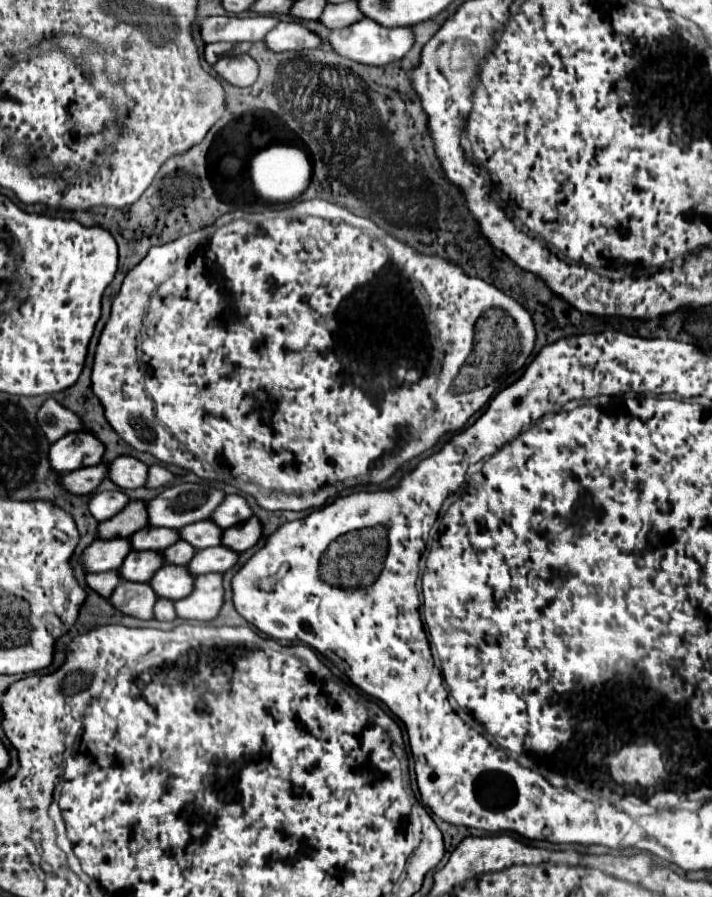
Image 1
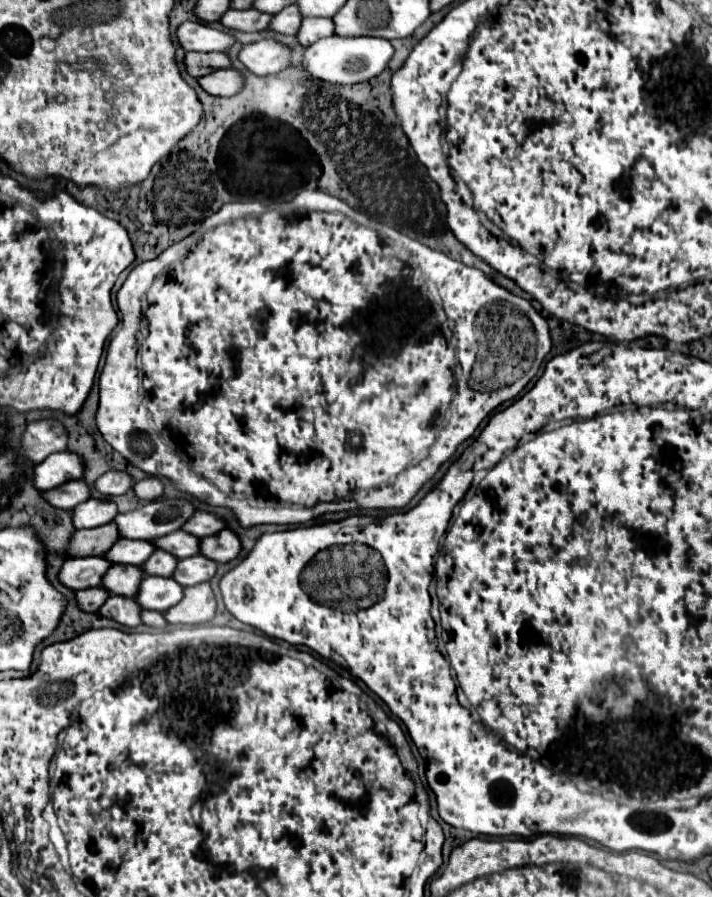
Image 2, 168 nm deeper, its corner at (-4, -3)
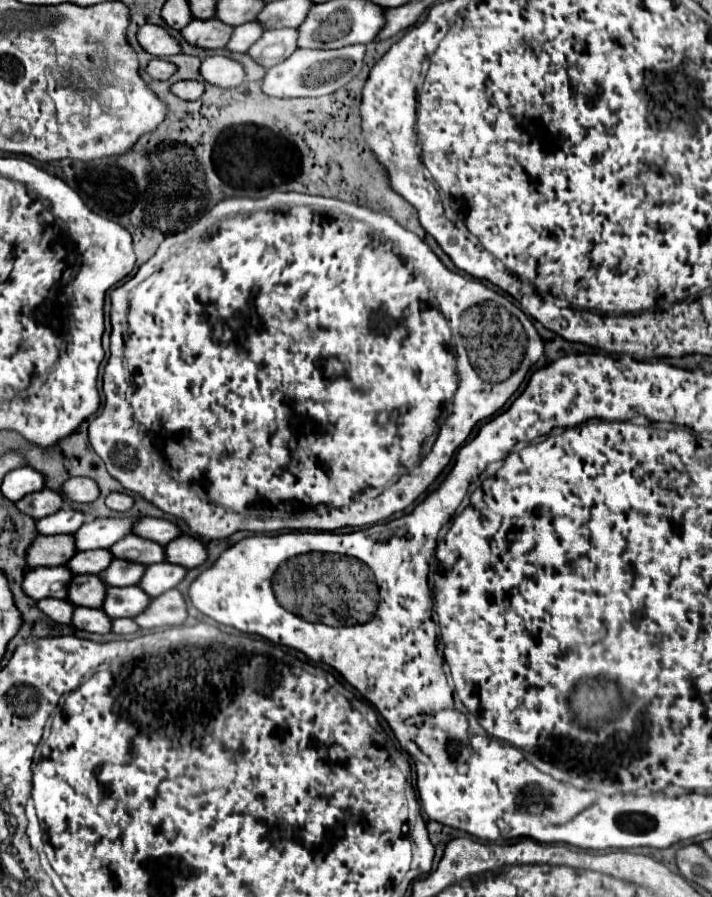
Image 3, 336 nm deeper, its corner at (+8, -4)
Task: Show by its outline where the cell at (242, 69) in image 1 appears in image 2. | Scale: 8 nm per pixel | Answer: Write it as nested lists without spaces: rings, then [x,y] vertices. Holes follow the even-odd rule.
[[[221,68],[199,78],[199,84],[213,96],[235,96],[243,90],[245,78],[237,68]]]

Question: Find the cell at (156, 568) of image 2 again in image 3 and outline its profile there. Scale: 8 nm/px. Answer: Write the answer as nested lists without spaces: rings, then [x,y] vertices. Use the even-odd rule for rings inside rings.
[[[113,559],[109,563],[109,567],[99,573],[101,581],[105,585],[115,585],[115,587],[127,587],[127,585],[133,585],[137,583],[137,579],[141,579],[141,573],[145,571],[143,565],[137,565],[137,563],[129,563],[129,561],[117,561]]]

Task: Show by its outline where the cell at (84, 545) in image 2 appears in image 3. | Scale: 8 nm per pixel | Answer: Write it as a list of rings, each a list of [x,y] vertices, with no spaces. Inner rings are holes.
[[[41,535],[27,549],[29,569],[67,565],[75,555],[75,541],[71,535]]]

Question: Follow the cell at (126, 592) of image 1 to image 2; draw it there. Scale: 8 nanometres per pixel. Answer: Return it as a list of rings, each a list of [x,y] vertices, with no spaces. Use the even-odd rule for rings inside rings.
[[[109,596],[109,600],[99,608],[99,614],[131,628],[141,624],[141,606],[129,596]]]

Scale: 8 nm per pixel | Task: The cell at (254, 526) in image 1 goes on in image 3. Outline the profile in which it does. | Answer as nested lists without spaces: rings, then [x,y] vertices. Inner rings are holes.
[[[177,537],[169,545],[165,545],[165,561],[173,565],[181,565],[185,569],[193,569],[207,559],[205,545],[195,537]]]

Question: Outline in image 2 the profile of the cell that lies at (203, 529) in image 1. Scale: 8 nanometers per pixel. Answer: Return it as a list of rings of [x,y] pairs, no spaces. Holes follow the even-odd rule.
[[[183,530],[171,532],[169,536],[161,536],[153,542],[157,548],[167,550],[177,558],[189,558],[189,556],[195,556],[201,552],[201,540],[189,532],[183,532]]]

